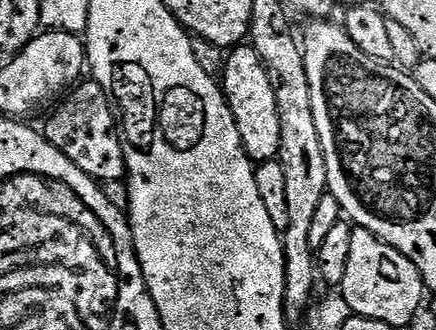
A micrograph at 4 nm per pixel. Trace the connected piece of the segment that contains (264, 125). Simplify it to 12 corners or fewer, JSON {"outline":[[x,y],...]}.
{"outline":[[234,47],[219,76],[254,162],[276,160],[275,83],[256,47]]}

